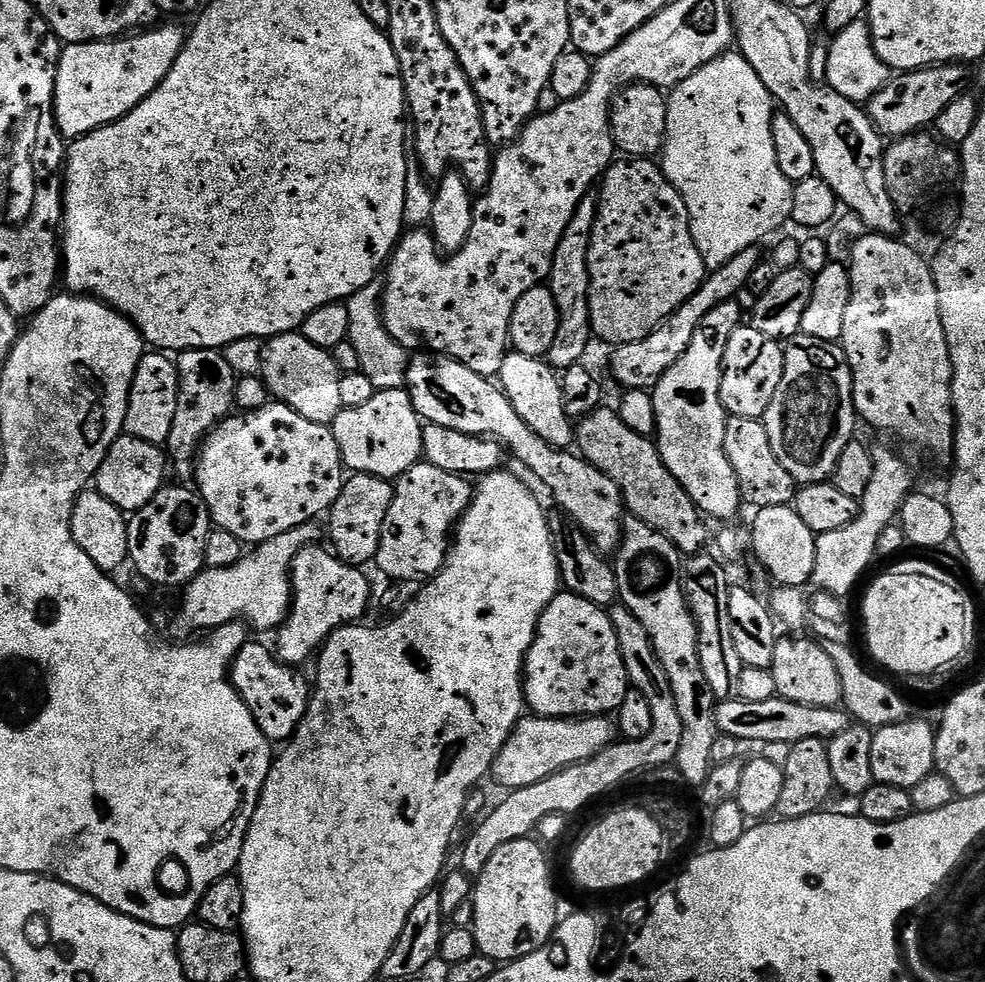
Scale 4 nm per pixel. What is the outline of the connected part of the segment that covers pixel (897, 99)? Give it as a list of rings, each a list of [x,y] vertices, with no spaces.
[[[963,63],[933,64],[931,68],[919,68],[917,72],[906,72],[890,79],[888,84],[866,104],[876,128],[885,137],[899,138],[911,132],[919,132],[935,125],[939,115],[950,102],[967,93],[968,72]]]

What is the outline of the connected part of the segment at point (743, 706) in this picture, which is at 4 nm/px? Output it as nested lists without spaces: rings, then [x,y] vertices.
[[[739,698],[721,700],[716,705],[716,726],[725,736],[733,736],[741,742],[757,740],[760,744],[784,744],[791,746],[802,738],[832,740],[842,730],[853,727],[852,716],[843,707],[806,706],[802,702],[790,702],[779,698],[770,702],[746,702]]]

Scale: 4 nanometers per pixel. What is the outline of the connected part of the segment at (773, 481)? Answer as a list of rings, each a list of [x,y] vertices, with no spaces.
[[[731,417],[726,426],[726,456],[730,458],[730,466],[734,466],[734,474],[738,478],[740,499],[752,510],[766,506],[791,505],[796,499],[798,485],[796,480],[778,462],[778,454],[774,454],[774,446],[770,446],[770,434],[766,434],[763,419]]]

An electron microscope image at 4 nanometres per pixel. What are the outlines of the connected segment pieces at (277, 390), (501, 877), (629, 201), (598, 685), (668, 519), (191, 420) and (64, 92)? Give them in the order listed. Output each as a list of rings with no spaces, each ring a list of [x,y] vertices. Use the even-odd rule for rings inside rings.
[[[299,331],[271,337],[265,343],[260,375],[264,377],[264,381],[268,384],[268,389],[272,391],[273,397],[279,403],[290,406],[290,410],[302,414],[302,418],[310,418],[310,422],[318,422],[329,426],[338,418],[341,409],[340,399],[338,398],[338,382],[342,375],[341,370],[334,362],[329,349],[314,346],[314,342],[310,342]]]
[[[535,839],[506,842],[494,850],[490,862],[486,862],[486,870],[475,877],[474,891],[470,897],[472,921],[470,927],[476,939],[476,951],[486,958],[494,958],[498,962],[511,962],[526,954],[534,954],[543,944],[548,943],[556,931],[556,888],[552,885],[552,868],[548,865],[548,856],[535,844]]]
[[[624,158],[621,161],[621,164],[616,162],[609,167],[602,177],[602,183],[599,185],[599,188],[601,188],[600,192],[598,188],[596,221],[594,222],[594,230],[590,238],[590,250],[588,251],[588,269],[590,270],[588,301],[590,302],[592,335],[597,341],[605,340],[606,343],[612,344],[611,346],[638,342],[642,338],[646,338],[666,317],[677,312],[704,285],[706,279],[702,254],[698,254],[698,246],[694,246],[694,238],[690,234],[690,218],[686,210],[686,202],[682,202],[682,194],[678,194],[678,190],[674,190],[674,186],[666,178],[663,167],[648,158]]]
[[[561,591],[544,611],[540,628],[528,651],[528,659],[524,662],[524,698],[527,707],[535,715],[549,716],[555,720],[602,716],[615,713],[629,690],[628,671],[622,662],[618,634],[614,634],[611,615],[601,605],[575,596],[573,592]]]
[[[602,406],[596,412],[590,413],[585,420],[579,421],[576,424],[575,447],[578,449],[579,455],[590,461],[598,470],[605,472],[615,482],[624,499],[625,509],[635,519],[646,522],[646,526],[650,526],[654,530],[658,530],[658,534],[670,538],[672,545],[685,557],[701,555],[707,549],[704,547],[708,542],[710,544],[710,536],[708,540],[709,521],[702,515],[699,506],[690,498],[690,494],[686,494],[686,490],[682,490],[678,478],[674,478],[674,474],[670,474],[670,470],[666,470],[666,462],[662,462],[655,443],[649,437],[634,434],[634,430],[630,430],[630,426],[626,426],[626,422],[622,422],[619,411],[612,409],[611,412],[608,406]]]
[[[189,348],[179,353],[175,362],[180,375],[178,410],[174,414],[174,426],[170,426],[166,455],[174,472],[191,477],[204,441],[233,411],[238,377],[230,370],[230,362],[226,362],[223,351],[214,348]]]
[[[164,23],[139,34],[125,35],[123,38],[95,40],[89,44],[70,44],[61,51],[52,99],[52,113],[56,116],[56,125],[61,136],[65,138],[84,136],[87,132],[93,132],[114,123],[115,120],[121,120],[164,81],[166,74],[170,74],[170,66],[174,66],[178,54],[183,50],[186,39],[185,33],[183,31],[180,33],[172,25],[175,23]]]

